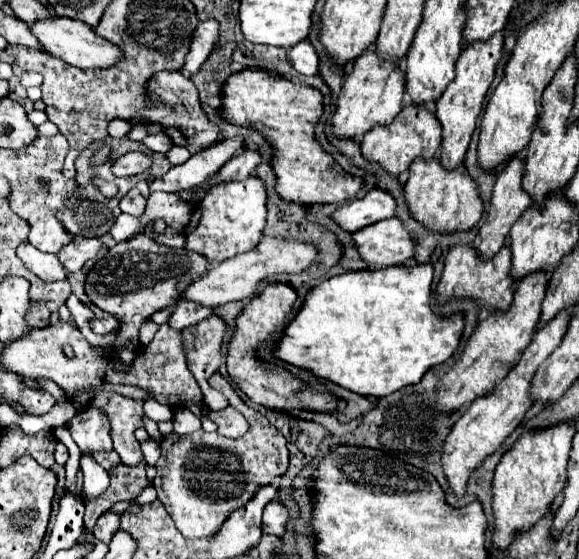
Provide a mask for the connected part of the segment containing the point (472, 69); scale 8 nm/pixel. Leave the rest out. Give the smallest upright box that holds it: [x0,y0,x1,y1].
[435,30,503,168]

